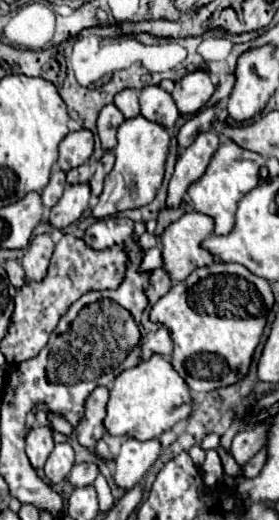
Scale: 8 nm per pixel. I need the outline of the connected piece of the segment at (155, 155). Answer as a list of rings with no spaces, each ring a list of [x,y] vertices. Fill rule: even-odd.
[[[135,117],[135,119],[127,119],[119,125],[117,129],[117,147],[115,147],[115,167],[113,171],[107,175],[105,179],[105,187],[103,187],[103,193],[99,195],[99,203],[95,205],[93,209],[93,215],[97,219],[103,219],[103,217],[109,217],[109,215],[115,215],[119,211],[127,211],[127,209],[133,209],[133,207],[143,207],[147,203],[153,201],[157,189],[161,187],[161,181],[163,181],[163,171],[165,171],[165,157],[167,157],[167,151],[169,151],[169,133],[165,129],[161,129],[161,125],[157,123],[151,123],[147,121],[145,117]],[[121,173],[123,179],[127,179],[127,187],[131,181],[135,181],[135,197],[131,195],[125,195],[121,197],[117,203],[113,203],[109,199],[111,195],[111,189],[113,189],[113,177]]]

